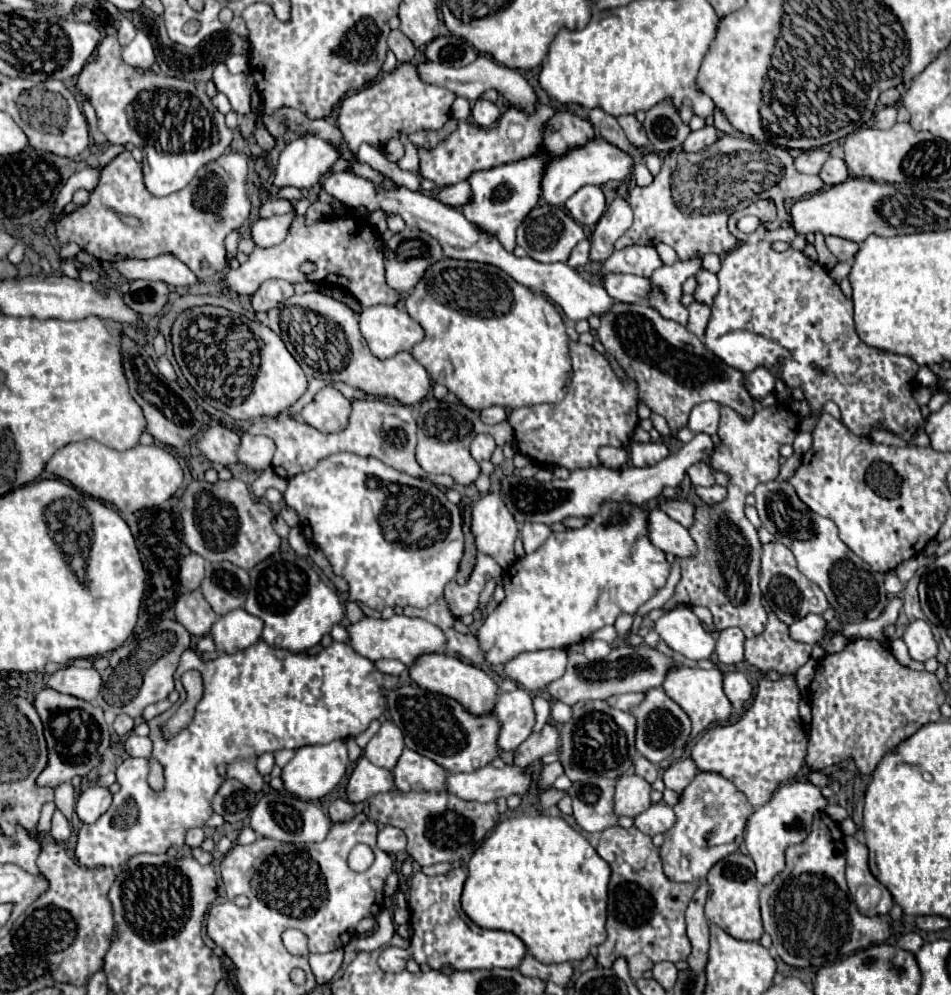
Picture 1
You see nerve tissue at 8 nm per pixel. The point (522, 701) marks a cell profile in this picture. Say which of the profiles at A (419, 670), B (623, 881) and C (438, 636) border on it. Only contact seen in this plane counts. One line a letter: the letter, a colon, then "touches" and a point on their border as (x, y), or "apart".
A: touches (495, 702)
B: apart
C: apart

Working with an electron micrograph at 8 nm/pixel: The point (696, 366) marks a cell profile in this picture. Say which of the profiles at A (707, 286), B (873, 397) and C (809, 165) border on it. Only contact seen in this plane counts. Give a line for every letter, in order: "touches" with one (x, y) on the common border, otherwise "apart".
A: apart
B: touches (707, 347)
C: apart

